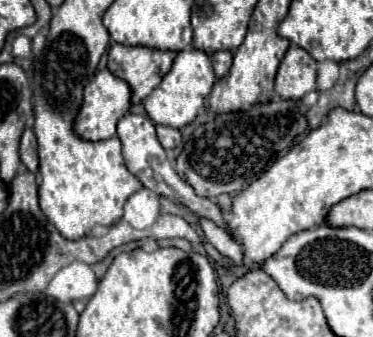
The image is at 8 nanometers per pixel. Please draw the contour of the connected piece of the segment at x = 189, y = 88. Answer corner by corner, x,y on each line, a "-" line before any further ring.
184,49
176,55
172,69
162,77
162,83
144,99
144,109
154,123
180,129
192,123
198,111
206,105
206,99
208,99
208,93
212,91
214,81
216,81
216,75
214,75
210,57
198,49

